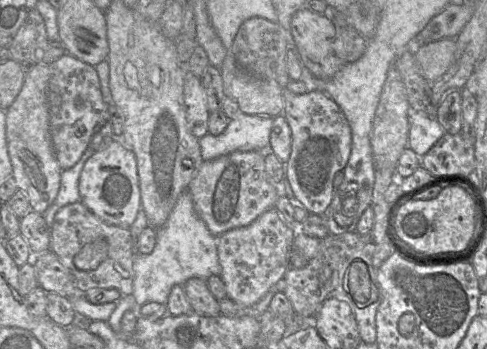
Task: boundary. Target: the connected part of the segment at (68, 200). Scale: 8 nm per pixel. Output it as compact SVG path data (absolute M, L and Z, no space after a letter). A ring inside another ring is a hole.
M89 146L79 161L71 168L62 170L60 187L54 202L42 214L47 226L51 228L57 211L65 205L80 201L79 178L85 162L95 151Z

